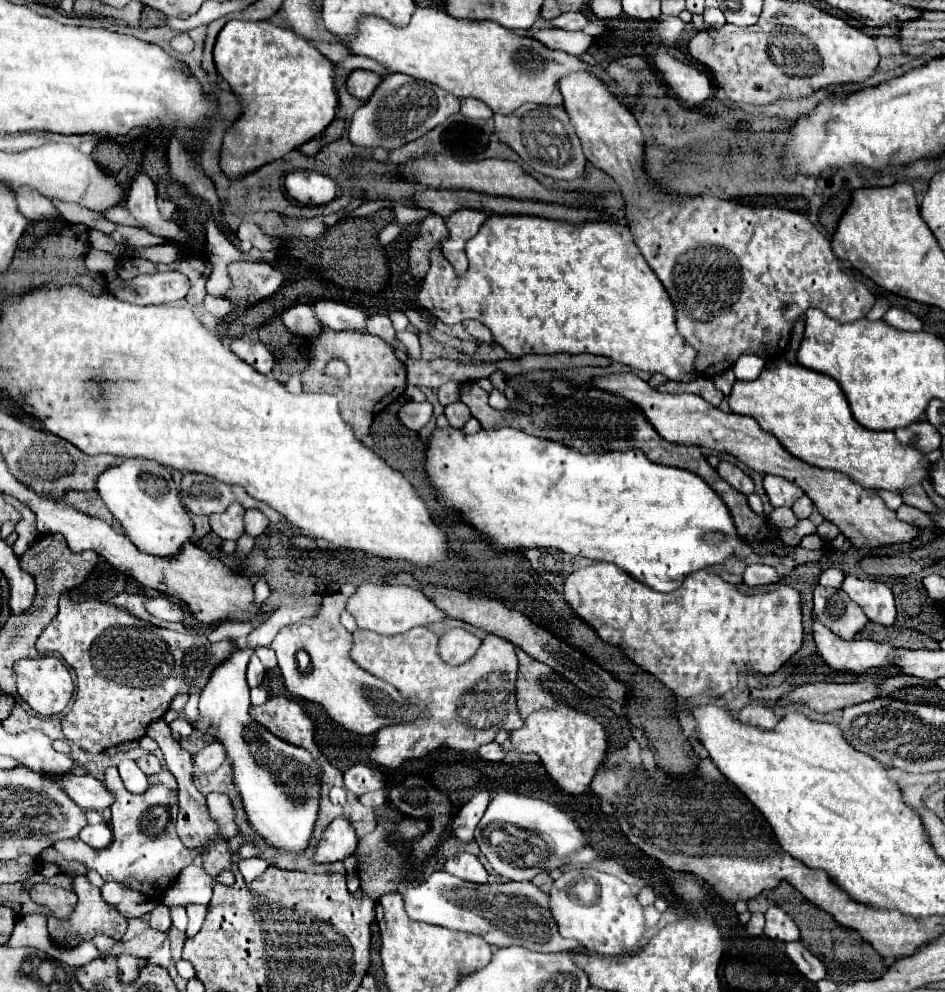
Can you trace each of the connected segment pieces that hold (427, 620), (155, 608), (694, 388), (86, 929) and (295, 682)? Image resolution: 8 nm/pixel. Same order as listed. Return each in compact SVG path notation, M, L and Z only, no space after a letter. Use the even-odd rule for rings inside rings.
M364 583L348 599L346 609L356 617L358 629L376 631L380 635L400 635L400 633L410 631L412 627L440 623L446 619L444 611L438 609L424 591L420 591L416 587L406 587L406 585L370 585L370 583Z
M166 597L148 599L146 611L164 621L182 621L184 619L184 611L180 607L176 607L174 603L170 603Z
M698 377L692 381L668 381L656 389L662 393L694 393L694 395L704 397L714 407L718 407L724 397L722 391L714 387L714 381L710 377Z
M58 873L50 879L50 883L56 883L56 879L60 879L62 887L68 887L78 895L78 913L72 913L72 917L68 917L66 921L70 939L72 935L80 935L82 941L90 941L94 935L100 933L116 941L122 939L128 927L126 919L118 911L112 911L112 907L102 899L100 889L94 887L88 877L72 877L66 873Z
M342 593L328 595L324 601L324 611L320 611L316 619L288 625L274 639L278 667L284 675L288 691L292 695L322 705L336 723L340 723L344 729L356 735L372 735L384 725L410 723L412 719L424 717L424 713L418 707L414 707L408 699L404 699L396 687L364 671L350 659L352 633L346 631L338 621L338 615L344 609L346 599L348 597ZM300 649L304 649L310 655L312 667L306 673L302 673L296 663L296 653Z

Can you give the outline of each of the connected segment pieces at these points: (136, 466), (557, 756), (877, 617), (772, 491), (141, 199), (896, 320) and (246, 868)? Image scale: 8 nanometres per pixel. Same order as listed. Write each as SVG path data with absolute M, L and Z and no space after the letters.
M126 459L120 465L110 467L98 477L98 493L110 513L122 523L130 541L140 547L142 553L174 559L180 555L180 549L190 543L194 521L180 503L178 485L174 483L170 471L156 461Z
M556 705L554 711L536 711L524 725L512 731L512 747L518 753L540 755L546 771L570 795L580 795L590 787L598 765L606 757L606 731L590 715L574 711L570 705Z
M846 575L842 583L842 591L852 597L868 615L870 621L880 623L880 625L892 625L896 617L896 605L894 605L894 595L890 587L878 581L862 581L852 575Z
M774 475L764 477L764 491L772 507L790 507L802 493L800 487L796 487L794 483L788 483L786 479L780 479Z
M138 173L136 179L132 181L126 207L136 219L142 221L146 231L172 239L172 241L178 241L178 243L196 243L192 235L184 233L176 223L166 221L160 215L160 211L156 207L156 185L146 173Z
M892 307L886 315L884 315L884 321L888 323L888 325L892 325L892 327L896 327L896 329L902 329L902 331L922 331L922 321L916 317L916 315L912 315L910 311L906 311L906 309L896 309L896 307Z
M252 857L252 859L242 859L242 861L240 861L240 873L246 877L246 883L254 881L254 879L256 879L258 875L262 875L268 867L270 867L270 859Z

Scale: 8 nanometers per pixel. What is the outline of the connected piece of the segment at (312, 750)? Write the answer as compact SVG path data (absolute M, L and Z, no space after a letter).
M272 697L260 707L250 707L250 715L278 739L304 747L310 755L314 755L314 759L320 757L320 749L314 743L314 723L306 717L296 701Z

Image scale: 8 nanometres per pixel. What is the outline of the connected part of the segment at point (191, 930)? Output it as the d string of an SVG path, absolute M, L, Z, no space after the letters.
M188 905L188 907L186 907L186 911L188 911L186 937L194 937L194 935L200 931L202 923L204 923L204 917L206 917L206 907L202 907L202 905Z

